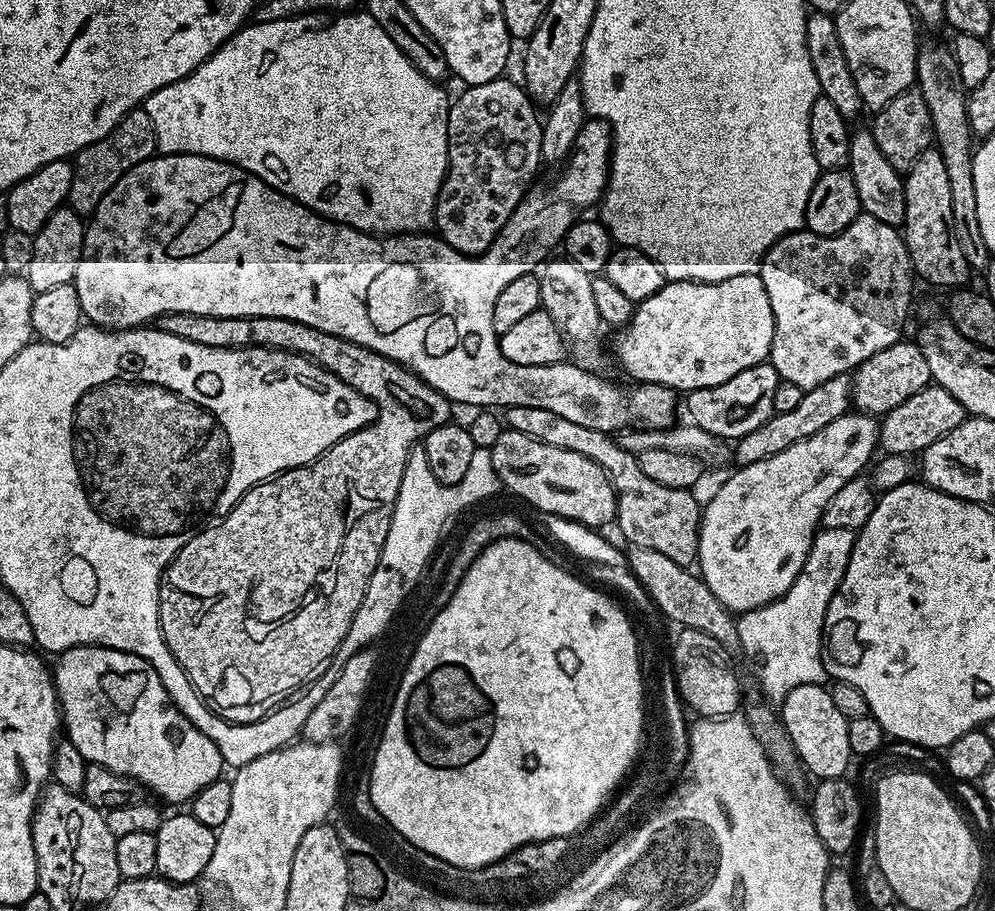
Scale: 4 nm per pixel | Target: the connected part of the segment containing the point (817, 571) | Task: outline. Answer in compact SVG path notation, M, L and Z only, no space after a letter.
M820 528L816 537L812 539L810 554L790 590L782 594L774 602L770 602L761 608L755 608L743 613L736 621L738 638L742 652L748 655L750 663L756 667L755 683L760 685L760 691L764 693L764 699L768 702L779 702L794 690L794 686L806 686L807 684L827 685L830 677L824 668L824 619L826 610L843 582L846 574L846 566L850 562L850 554L854 550L856 533L850 530L830 530Z

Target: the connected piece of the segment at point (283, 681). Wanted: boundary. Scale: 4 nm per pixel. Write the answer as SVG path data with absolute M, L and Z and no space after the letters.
M168 312L154 321L155 327L166 334L174 334L174 338L186 338L186 342L194 342L198 346L211 348L277 348L283 352L293 352L299 356L307 356L332 372L346 386L354 386L358 394L370 398L376 404L376 420L366 425L362 430L342 438L333 448L326 449L317 459L301 468L287 468L286 471L272 477L271 480L261 480L232 507L224 519L205 528L200 535L190 538L166 571L160 577L160 625L166 638L166 646L170 646L170 654L182 666L182 670L190 678L197 692L214 709L217 716L230 720L234 724L249 724L262 719L273 708L279 708L293 694L299 693L313 678L320 675L322 669L331 661L338 650L342 638L346 638L346 630L350 630L350 622L362 606L362 598L366 594L366 586L374 574L380 561L382 546L386 542L386 534L390 530L390 518L394 514L396 499L400 497L400 489L404 487L404 471L410 462L408 456L412 447L417 447L430 430L449 423L453 419L454 405L434 386L430 386L418 374L404 368L398 362L370 350L366 346L358 346L346 338L338 338L334 334L326 334L322 330L314 330L314 326L306 326L303 322L294 322L290 318L266 318L265 316L243 316L242 318L222 318L206 314L186 314L185 312Z

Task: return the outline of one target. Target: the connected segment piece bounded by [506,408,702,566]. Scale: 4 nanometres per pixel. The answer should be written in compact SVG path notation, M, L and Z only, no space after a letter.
M510 408L507 409L506 416L507 427L511 431L526 434L538 442L546 442L562 450L574 450L574 454L582 454L607 470L616 491L614 524L615 527L620 527L620 532L629 540L629 545L658 550L658 554L666 554L670 562L685 566L697 563L702 504L692 497L693 493L689 489L662 486L662 482L646 478L646 474L642 474L642 466L638 466L636 454L622 450L609 433L589 430L586 426L574 426L574 422L553 414L550 410Z

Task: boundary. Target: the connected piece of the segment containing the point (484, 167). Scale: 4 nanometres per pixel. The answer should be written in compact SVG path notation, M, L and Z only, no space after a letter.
M509 78L491 80L465 87L460 97L451 101L448 109L448 173L436 199L434 228L441 240L467 256L478 256L489 248L494 238L506 226L522 198L533 187L532 179L542 168L541 117L536 117L537 105L519 83Z

